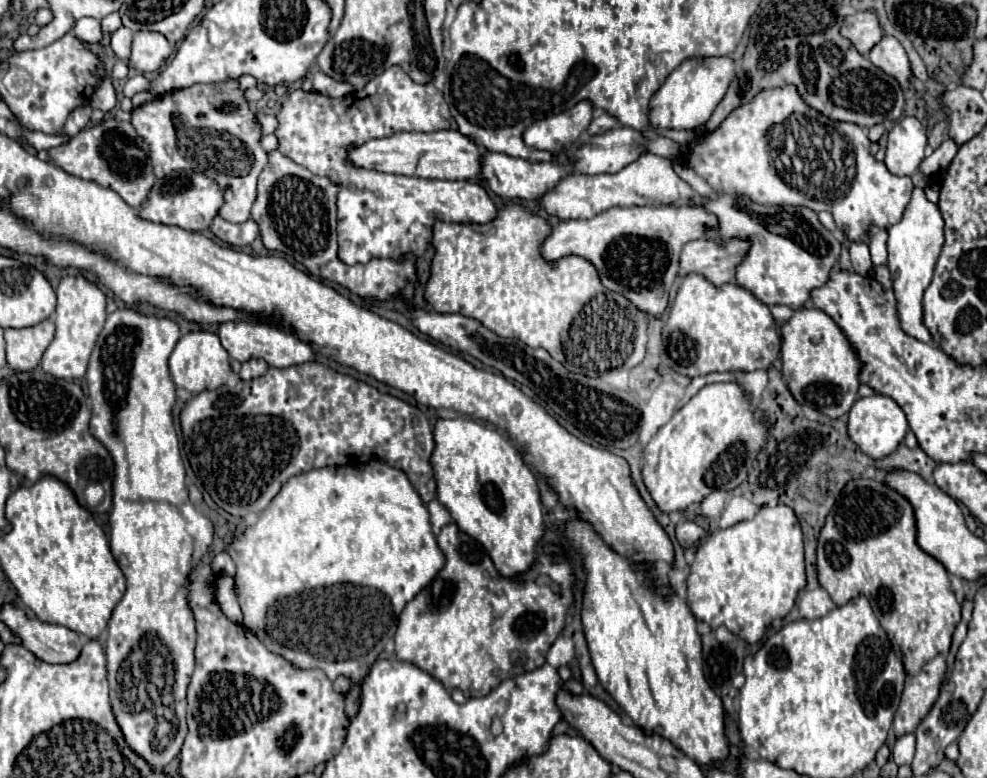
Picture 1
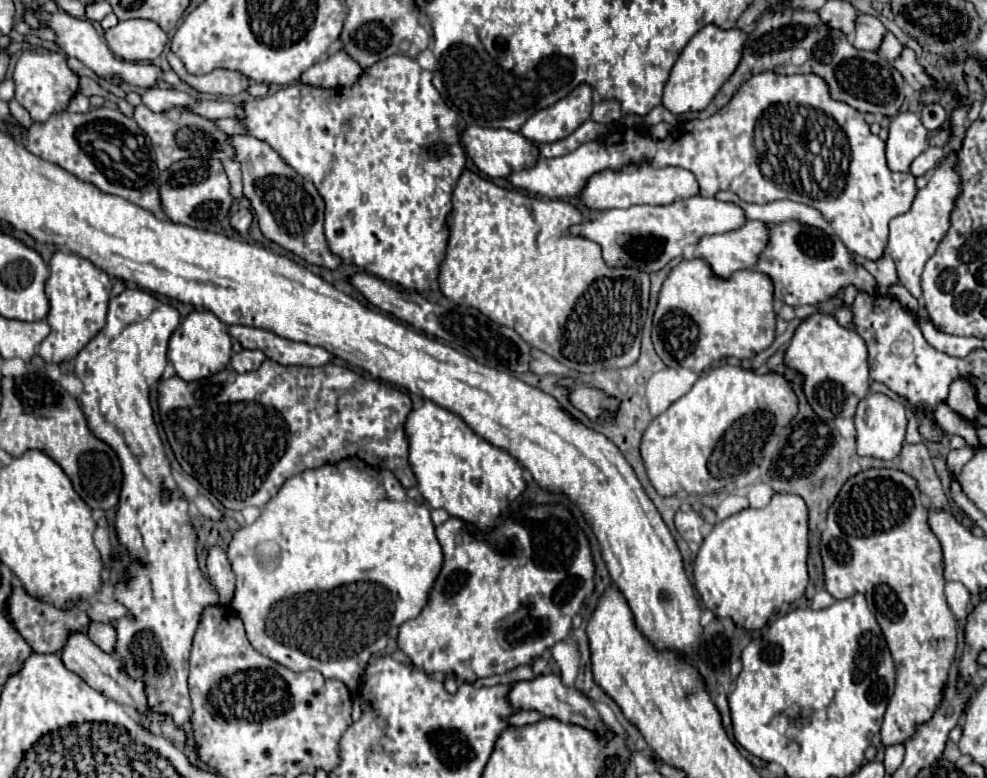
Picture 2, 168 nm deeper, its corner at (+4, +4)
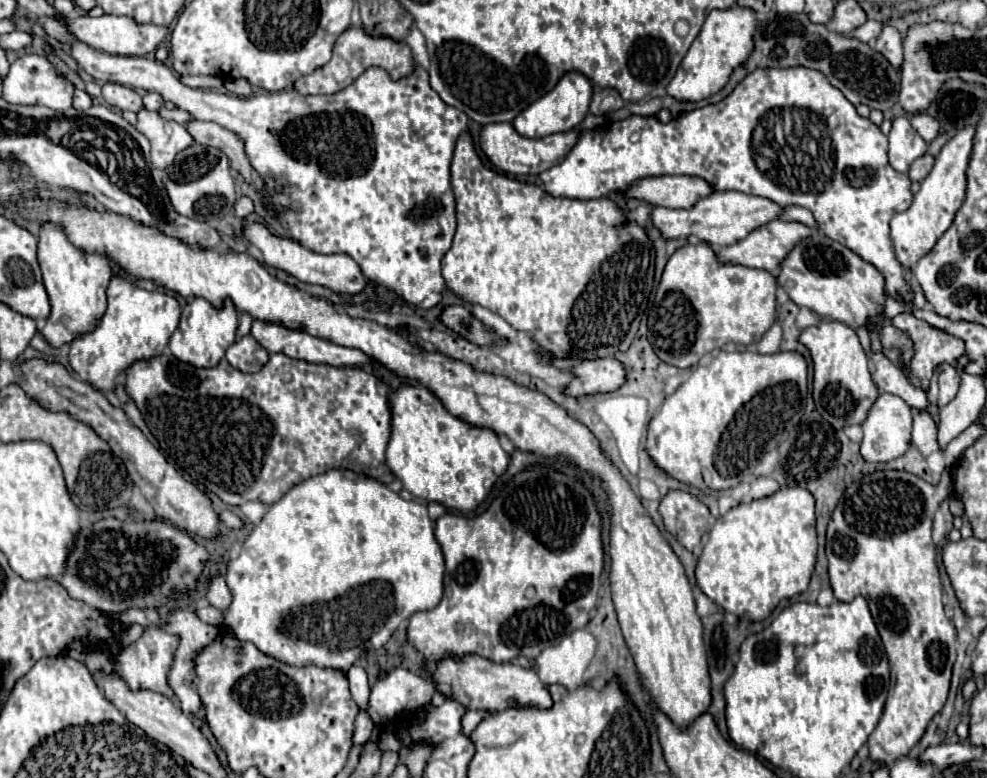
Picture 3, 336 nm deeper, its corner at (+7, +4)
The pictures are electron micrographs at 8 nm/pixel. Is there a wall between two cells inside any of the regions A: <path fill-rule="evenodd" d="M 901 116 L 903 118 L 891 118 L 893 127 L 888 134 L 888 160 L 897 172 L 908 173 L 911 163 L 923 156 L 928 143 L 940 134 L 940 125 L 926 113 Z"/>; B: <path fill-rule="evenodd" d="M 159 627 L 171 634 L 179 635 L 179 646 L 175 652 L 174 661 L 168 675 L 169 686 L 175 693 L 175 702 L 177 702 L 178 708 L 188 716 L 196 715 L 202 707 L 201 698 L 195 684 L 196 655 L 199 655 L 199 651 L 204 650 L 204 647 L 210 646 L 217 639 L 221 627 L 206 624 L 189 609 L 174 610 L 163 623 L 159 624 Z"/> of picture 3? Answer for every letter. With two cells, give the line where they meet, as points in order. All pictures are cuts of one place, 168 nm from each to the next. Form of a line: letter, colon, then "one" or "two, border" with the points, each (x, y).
A: two, border (910, 116), (910, 126), (927, 143)
B: one

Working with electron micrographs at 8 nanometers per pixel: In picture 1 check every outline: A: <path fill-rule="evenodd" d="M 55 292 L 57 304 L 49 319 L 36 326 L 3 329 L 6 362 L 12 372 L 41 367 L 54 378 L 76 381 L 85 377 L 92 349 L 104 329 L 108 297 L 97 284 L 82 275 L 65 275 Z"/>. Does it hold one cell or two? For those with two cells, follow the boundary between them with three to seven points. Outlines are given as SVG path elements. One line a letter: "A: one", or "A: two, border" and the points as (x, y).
A: two, border (50, 318), (54, 325), (54, 336), (45, 347), (38, 364), (39, 366)

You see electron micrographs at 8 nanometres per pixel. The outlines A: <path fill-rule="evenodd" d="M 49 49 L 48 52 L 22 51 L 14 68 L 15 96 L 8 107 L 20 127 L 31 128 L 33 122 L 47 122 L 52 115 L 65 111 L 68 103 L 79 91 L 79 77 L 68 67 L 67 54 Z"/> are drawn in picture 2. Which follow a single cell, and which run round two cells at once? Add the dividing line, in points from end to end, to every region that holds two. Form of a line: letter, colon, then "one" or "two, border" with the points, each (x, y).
A: two, border (14, 99), (29, 113), (33, 121)

